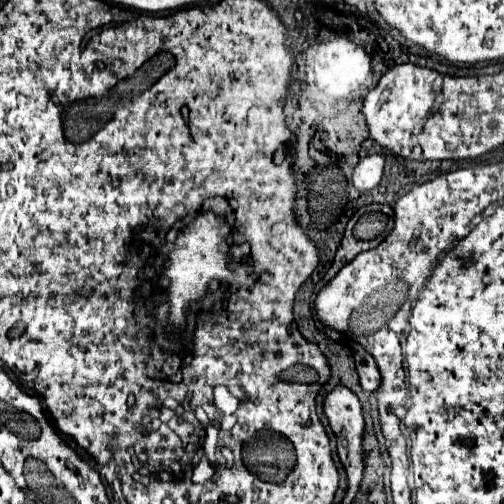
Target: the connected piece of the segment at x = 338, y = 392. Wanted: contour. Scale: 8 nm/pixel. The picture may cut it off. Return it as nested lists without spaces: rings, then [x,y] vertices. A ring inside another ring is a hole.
[[[336,388],[324,398],[324,412],[338,440],[340,462],[354,472],[364,472],[364,414],[362,404],[348,388]]]

